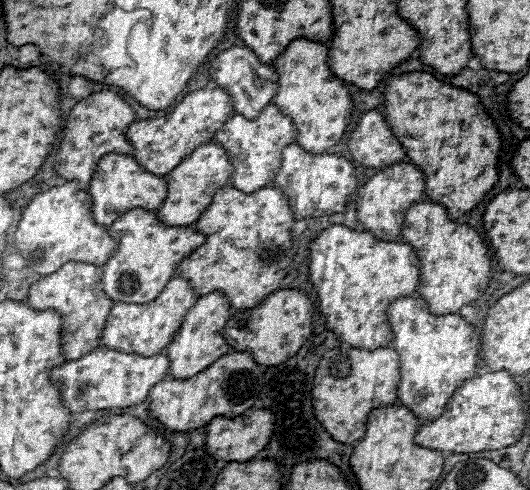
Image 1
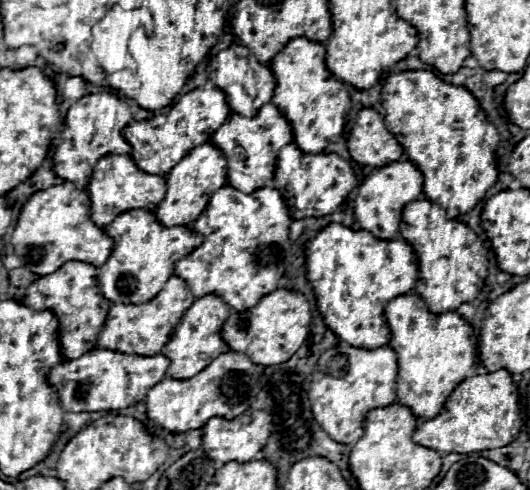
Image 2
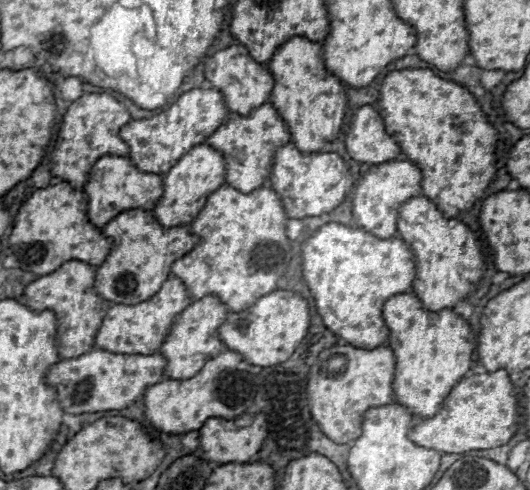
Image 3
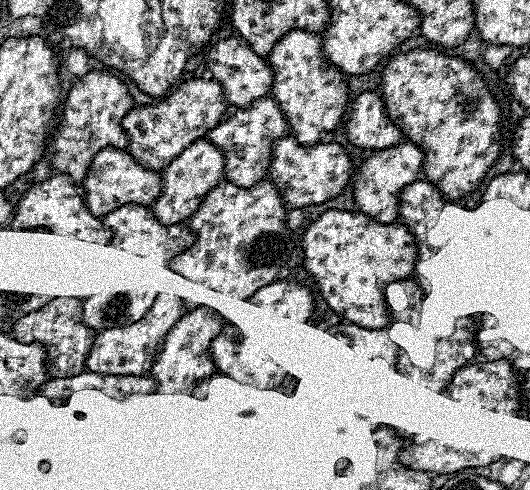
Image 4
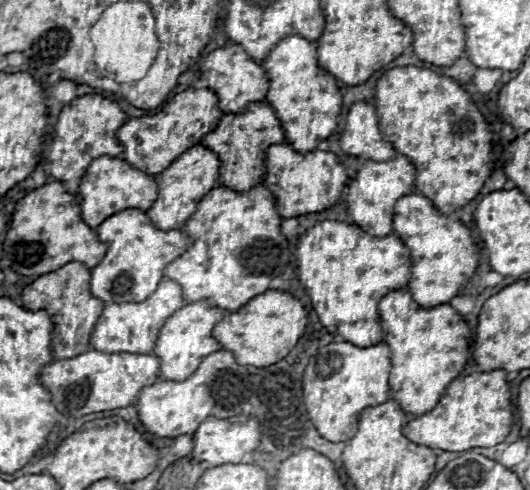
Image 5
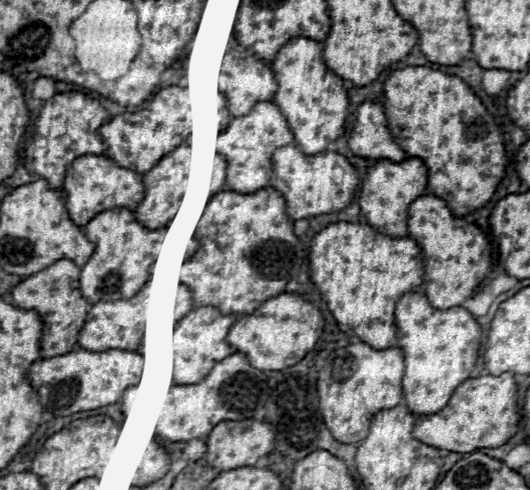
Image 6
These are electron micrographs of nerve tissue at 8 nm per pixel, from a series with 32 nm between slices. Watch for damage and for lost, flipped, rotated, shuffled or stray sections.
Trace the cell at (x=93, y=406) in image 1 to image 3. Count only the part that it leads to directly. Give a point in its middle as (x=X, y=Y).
(x=99, y=380)

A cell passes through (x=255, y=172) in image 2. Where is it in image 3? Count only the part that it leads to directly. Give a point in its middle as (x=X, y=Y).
(x=249, y=143)

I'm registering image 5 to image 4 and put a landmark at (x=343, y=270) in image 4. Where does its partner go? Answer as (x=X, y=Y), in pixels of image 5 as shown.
(x=338, y=285)

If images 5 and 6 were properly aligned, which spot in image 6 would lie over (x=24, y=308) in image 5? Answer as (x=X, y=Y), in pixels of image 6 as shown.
(x=16, y=306)

